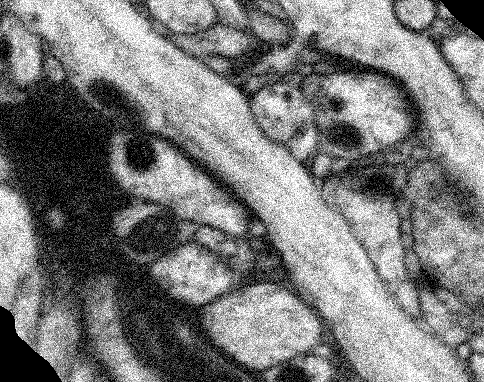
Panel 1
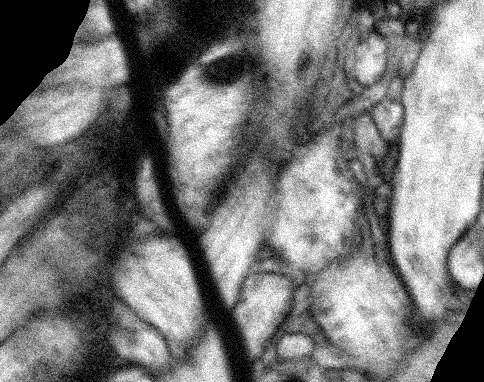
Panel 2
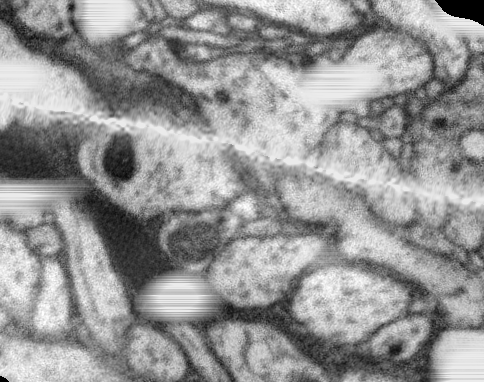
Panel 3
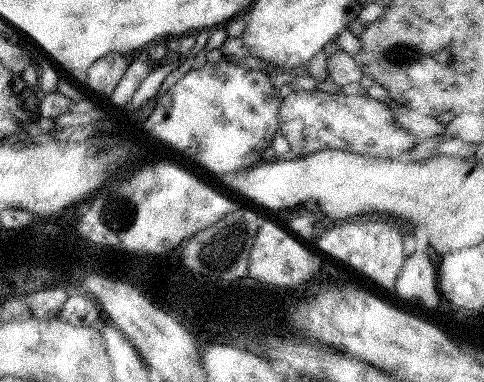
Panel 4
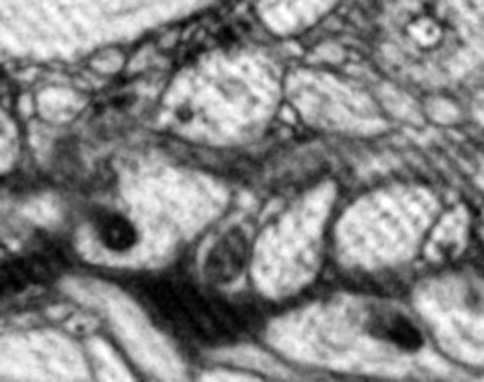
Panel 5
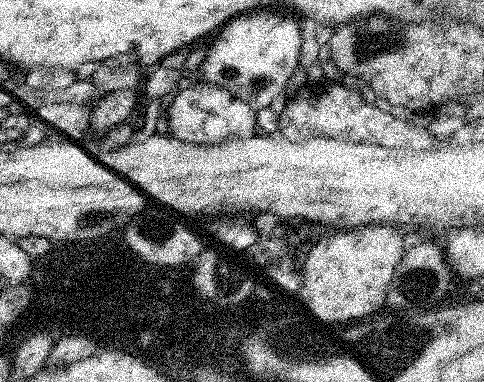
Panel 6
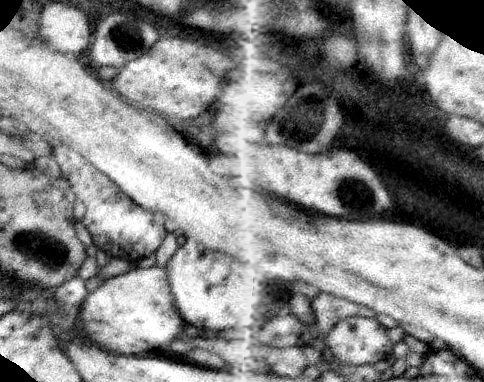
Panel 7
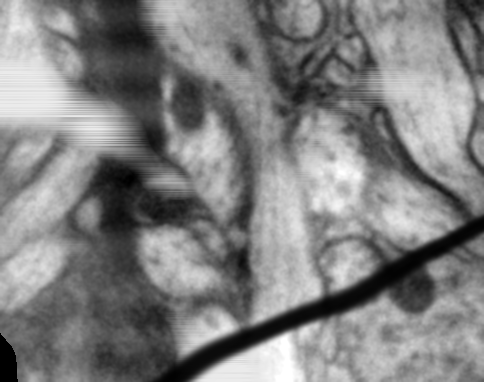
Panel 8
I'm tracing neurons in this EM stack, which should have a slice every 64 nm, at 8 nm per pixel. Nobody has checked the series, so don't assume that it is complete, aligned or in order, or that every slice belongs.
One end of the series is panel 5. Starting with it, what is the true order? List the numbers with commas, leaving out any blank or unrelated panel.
5, 3, 4, 2, 8, 7, 6, 1

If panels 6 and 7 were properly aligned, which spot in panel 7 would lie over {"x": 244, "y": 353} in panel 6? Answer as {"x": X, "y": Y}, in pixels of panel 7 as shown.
{"x": 337, "y": 35}

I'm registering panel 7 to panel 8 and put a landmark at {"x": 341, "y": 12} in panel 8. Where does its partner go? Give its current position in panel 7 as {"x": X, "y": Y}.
{"x": 331, "y": 375}

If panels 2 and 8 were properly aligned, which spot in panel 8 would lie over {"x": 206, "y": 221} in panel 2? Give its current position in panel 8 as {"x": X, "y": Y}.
{"x": 245, "y": 233}

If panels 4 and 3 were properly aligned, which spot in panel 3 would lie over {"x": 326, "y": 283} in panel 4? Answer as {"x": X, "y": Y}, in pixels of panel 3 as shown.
{"x": 262, "y": 326}

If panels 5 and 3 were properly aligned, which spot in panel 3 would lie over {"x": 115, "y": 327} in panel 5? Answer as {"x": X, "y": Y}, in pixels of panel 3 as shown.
{"x": 75, "y": 254}

